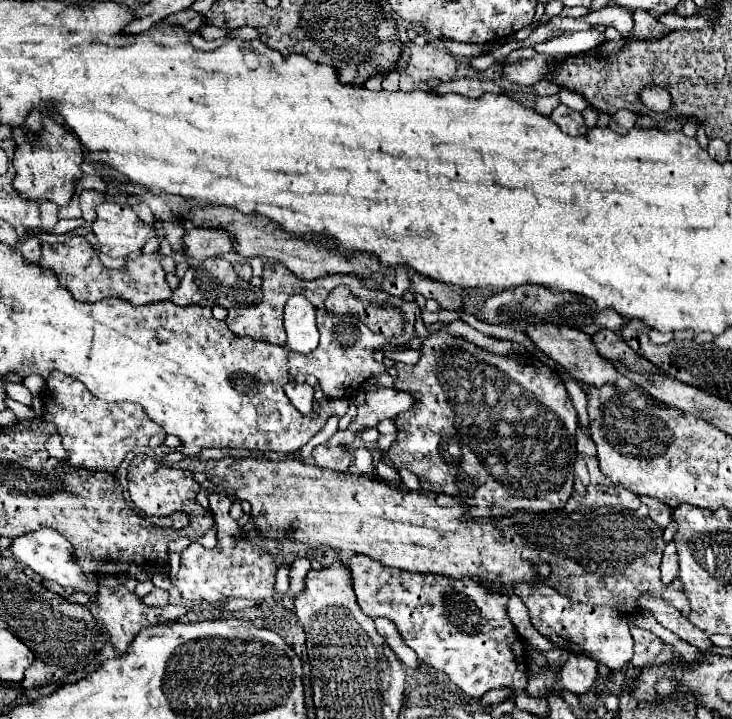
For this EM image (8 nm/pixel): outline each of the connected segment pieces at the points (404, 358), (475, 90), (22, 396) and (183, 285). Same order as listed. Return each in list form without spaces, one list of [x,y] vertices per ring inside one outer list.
[[[412,349],[400,352],[384,350],[384,354],[389,359],[393,359],[397,362],[403,362],[407,364],[416,364],[420,358],[420,351]]]
[[[456,78],[456,80],[450,80],[450,82],[440,82],[434,90],[438,92],[458,92],[458,94],[464,94],[464,96],[474,96],[478,98],[478,94],[482,92],[504,92],[500,86],[496,86],[494,82],[486,80],[472,80],[472,78]]]
[[[8,382],[6,386],[6,392],[8,392],[8,396],[12,398],[12,400],[16,400],[16,402],[22,402],[22,404],[26,404],[26,406],[30,406],[32,404],[32,392],[24,386],[24,384],[14,384],[14,382]]]
[[[208,258],[204,262],[198,262],[194,266],[190,266],[180,282],[180,286],[172,292],[172,302],[186,306],[186,304],[200,304],[200,306],[224,306],[224,308],[232,308],[232,306],[240,306],[240,304],[248,304],[250,300],[258,300],[262,296],[260,288],[254,288],[250,282],[242,280],[230,262],[226,262],[224,258]]]

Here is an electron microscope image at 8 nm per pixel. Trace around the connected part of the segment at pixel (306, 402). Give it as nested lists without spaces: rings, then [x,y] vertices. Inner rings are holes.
[[[288,382],[284,386],[284,392],[286,396],[290,398],[290,402],[296,406],[296,410],[304,416],[308,416],[312,412],[312,396],[314,396],[314,390],[310,384],[306,382]]]

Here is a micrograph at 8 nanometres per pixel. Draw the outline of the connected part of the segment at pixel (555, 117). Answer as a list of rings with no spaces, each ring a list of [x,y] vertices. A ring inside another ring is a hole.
[[[564,104],[556,106],[548,118],[550,118],[554,124],[558,124],[562,132],[566,132],[566,134],[570,134],[570,136],[586,134],[586,126],[584,126],[582,114],[570,110],[570,108],[564,106]]]

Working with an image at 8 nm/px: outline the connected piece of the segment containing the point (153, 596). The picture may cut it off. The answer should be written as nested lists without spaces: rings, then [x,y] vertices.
[[[154,588],[150,594],[146,594],[142,598],[142,602],[146,606],[166,606],[168,604],[168,592],[166,590],[160,590],[160,588]]]

